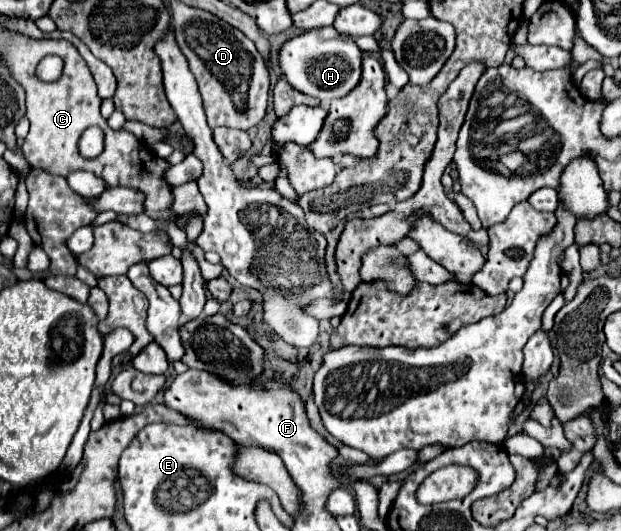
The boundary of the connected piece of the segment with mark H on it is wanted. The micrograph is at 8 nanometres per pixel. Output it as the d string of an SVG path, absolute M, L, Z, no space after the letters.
M314 28L288 40L280 50L280 68L284 78L308 96L318 98L322 104L342 98L358 86L362 78L362 52L354 38L338 34L334 28Z

